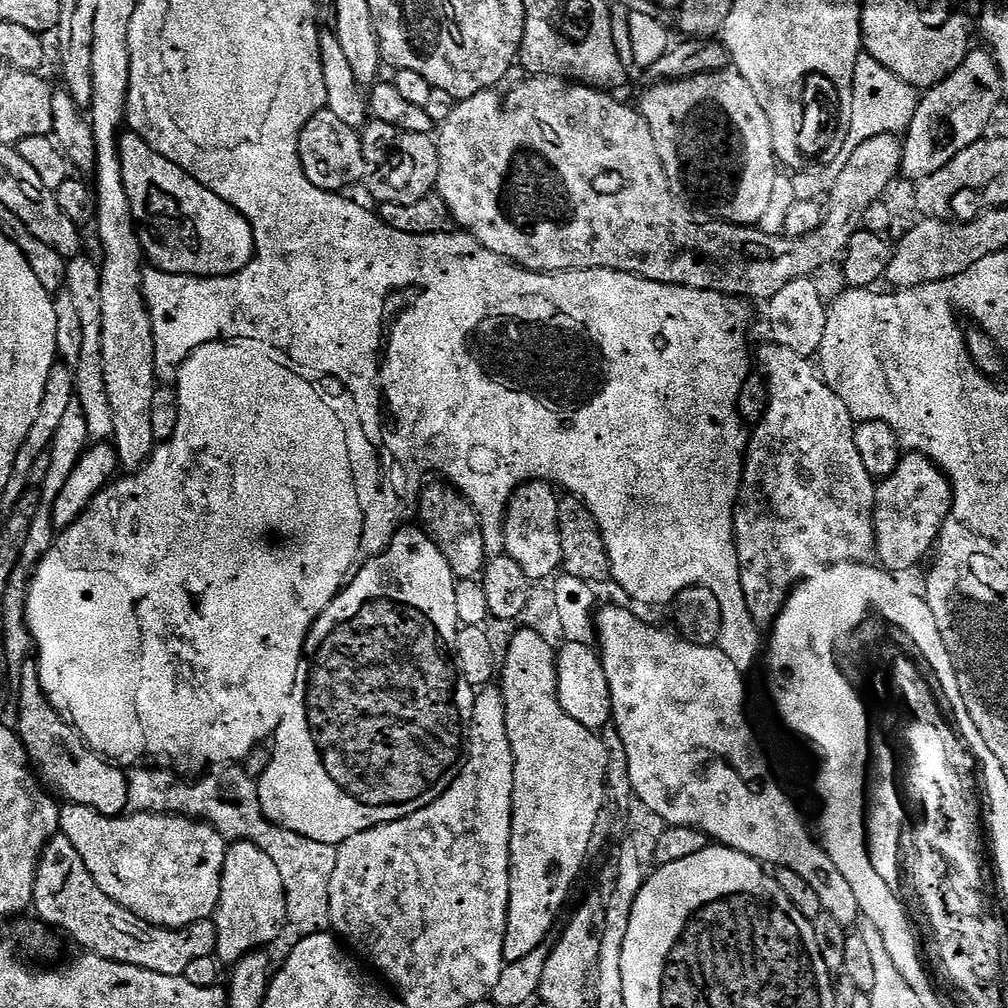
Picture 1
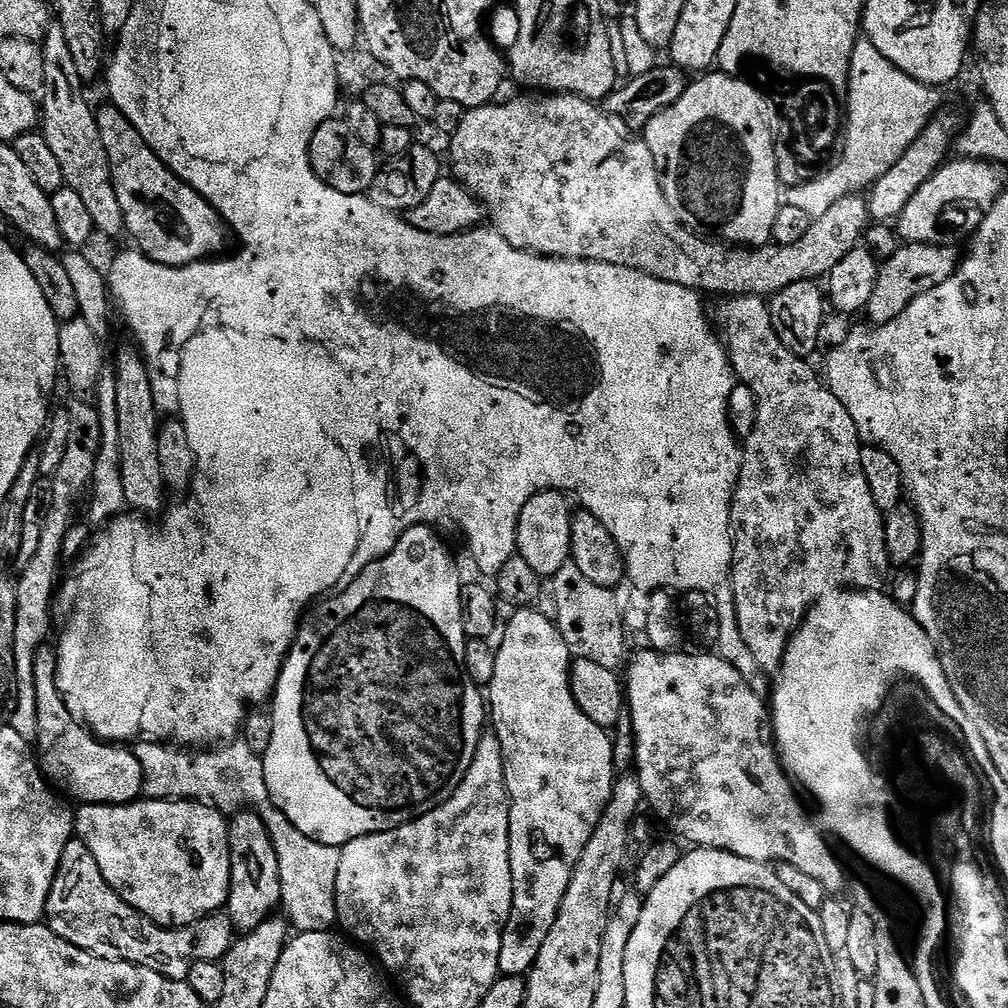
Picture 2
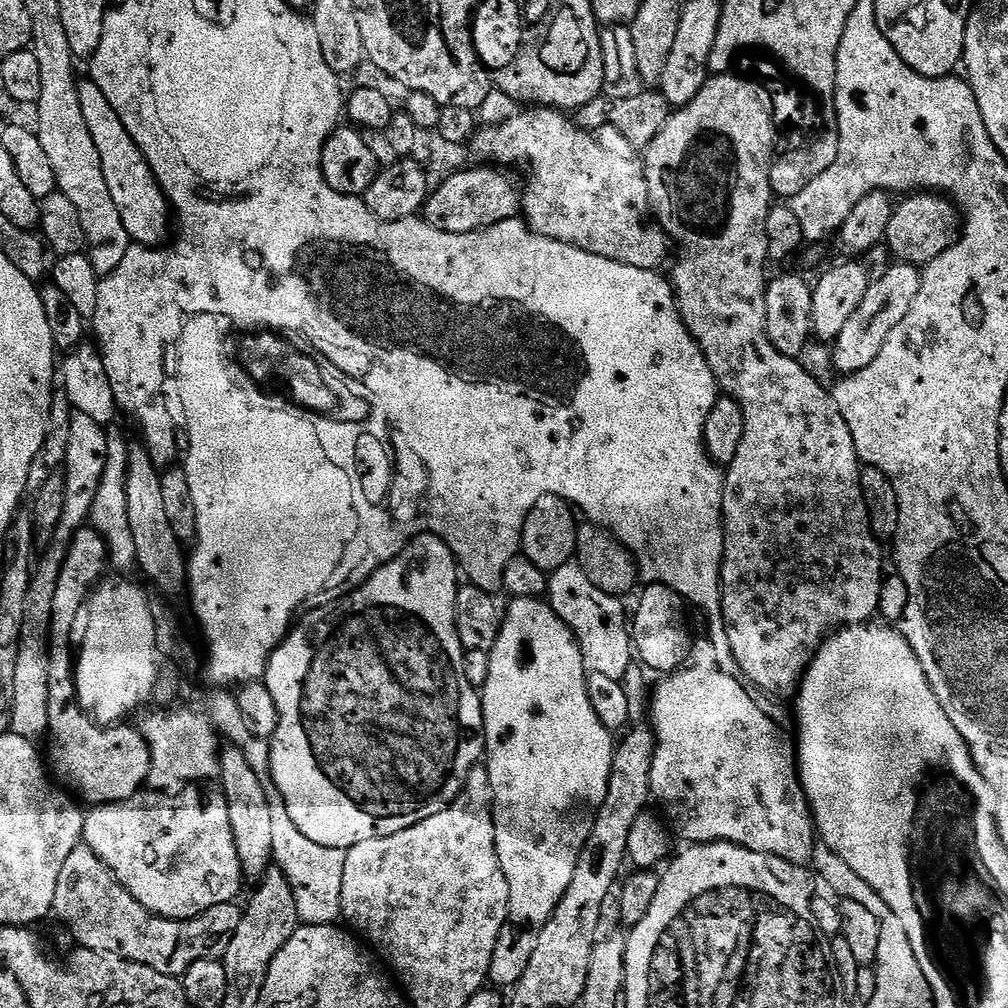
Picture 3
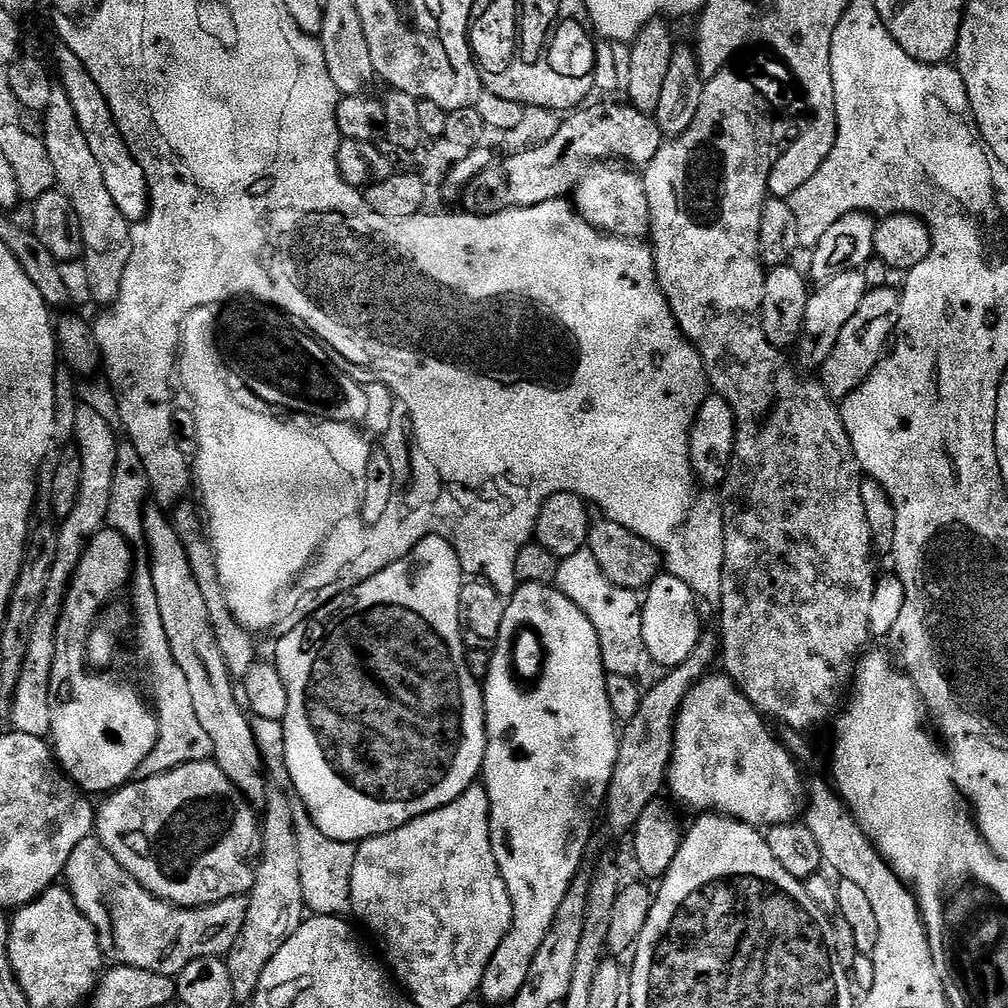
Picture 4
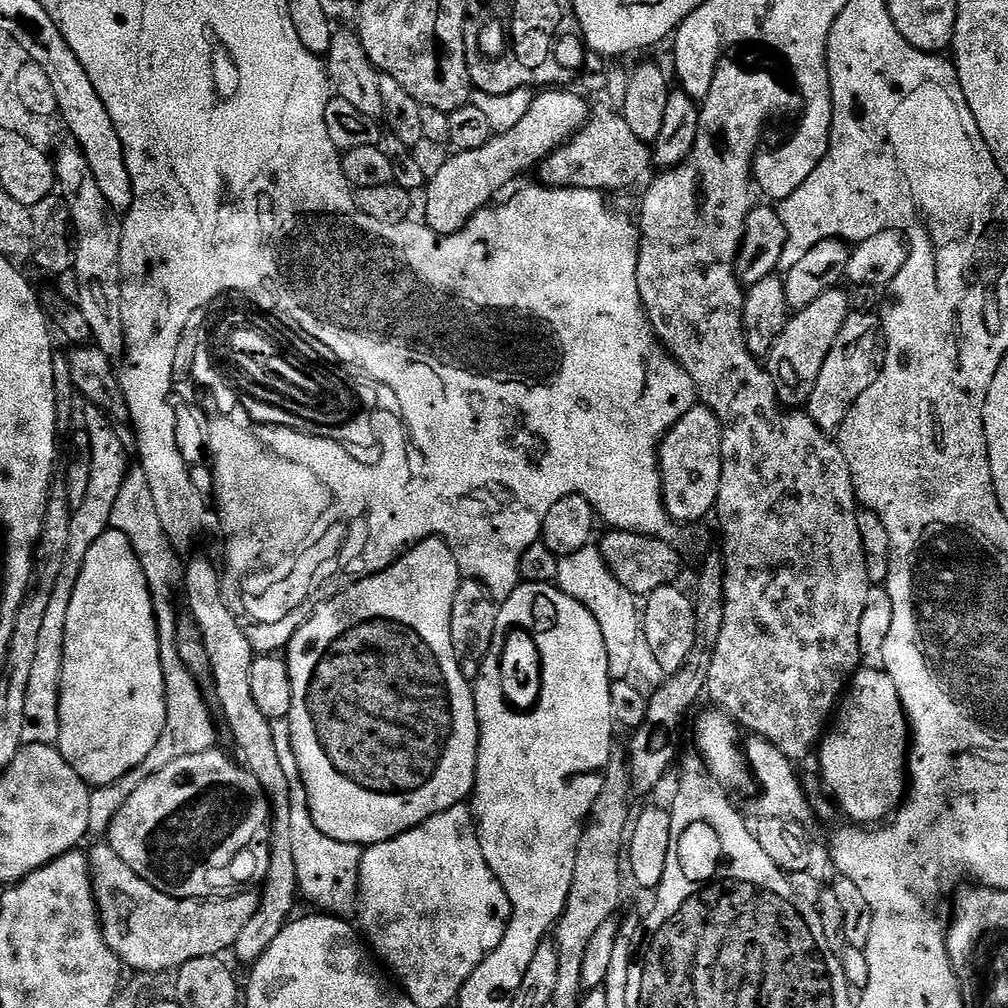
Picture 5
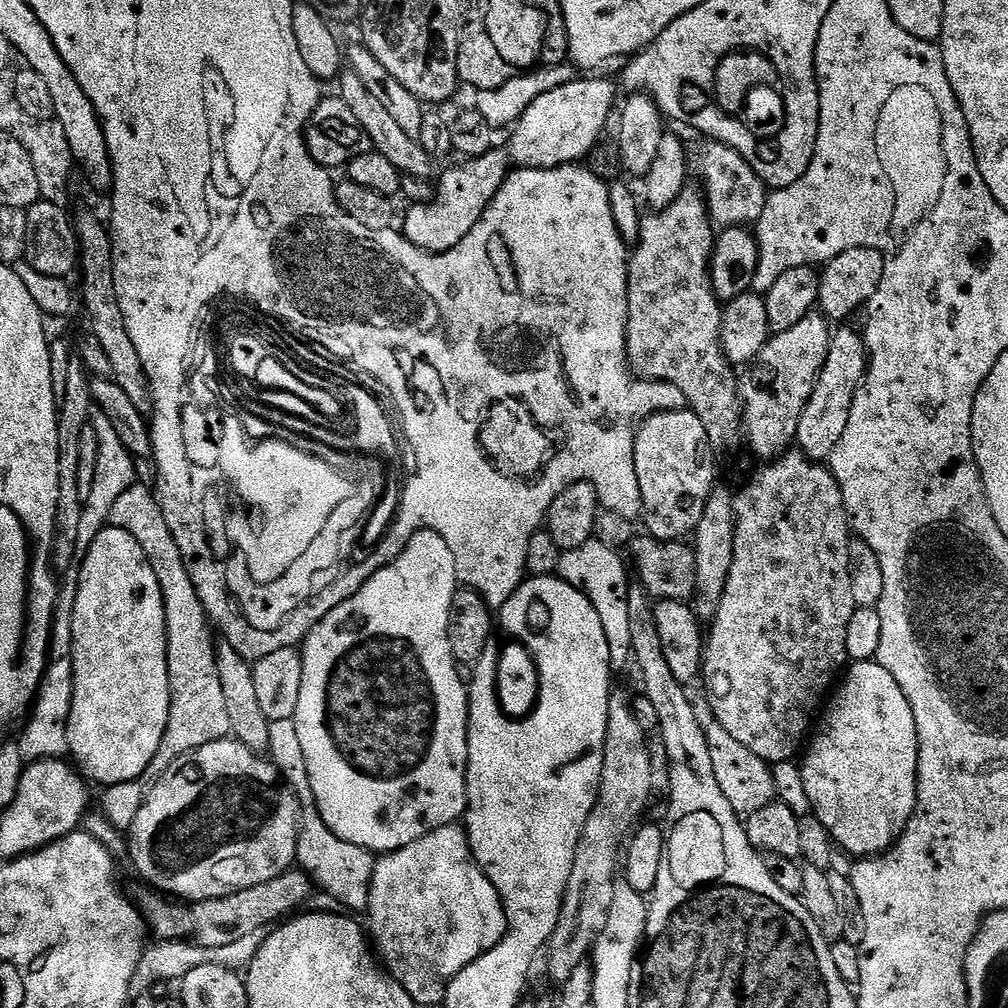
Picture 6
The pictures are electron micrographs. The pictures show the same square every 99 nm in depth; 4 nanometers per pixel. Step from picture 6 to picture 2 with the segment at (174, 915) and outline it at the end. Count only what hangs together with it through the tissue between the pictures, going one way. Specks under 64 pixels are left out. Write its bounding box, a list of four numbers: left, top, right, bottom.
[46,838,234,980]

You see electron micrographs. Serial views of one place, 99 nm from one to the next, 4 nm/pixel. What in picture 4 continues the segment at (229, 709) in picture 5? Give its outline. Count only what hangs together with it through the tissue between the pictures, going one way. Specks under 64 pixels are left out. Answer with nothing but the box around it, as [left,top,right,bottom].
[170,502,306,1002]

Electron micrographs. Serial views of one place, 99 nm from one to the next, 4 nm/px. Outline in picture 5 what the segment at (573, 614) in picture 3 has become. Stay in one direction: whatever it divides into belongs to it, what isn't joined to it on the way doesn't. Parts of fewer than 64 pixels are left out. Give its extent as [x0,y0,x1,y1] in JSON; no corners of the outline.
[554,546,642,681]

